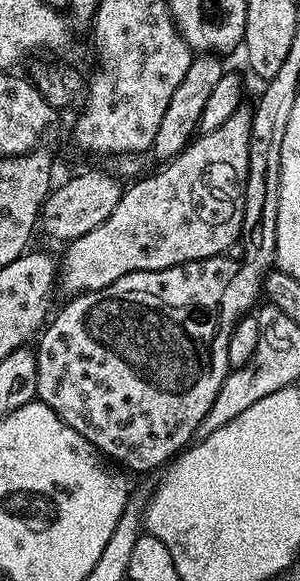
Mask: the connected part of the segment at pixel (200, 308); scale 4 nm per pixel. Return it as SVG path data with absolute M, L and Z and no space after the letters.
M273 209L263 210L260 213L258 250L249 267L243 267L239 260L231 256L204 258L200 262L194 262L194 274L184 272L181 267L180 272L172 272L172 274L167 274L164 270L134 272L130 276L122 276L122 280L114 280L114 284L110 284L106 288L92 290L88 294L77 294L68 300L60 311L58 311L59 309L55 311L54 317L43 327L38 338L40 347L35 347L34 350L36 355L36 398L45 402L64 421L66 426L74 428L74 432L78 432L86 440L90 440L90 444L95 446L105 459L111 460L113 463L121 462L121 464L116 463L121 467L129 466L132 470L156 470L160 465L163 467L165 464L171 463L196 438L196 429L198 424L202 424L202 416L206 416L206 412L210 412L210 404L214 404L214 396L218 396L218 388L222 388L222 380L230 369L228 364L230 336L234 332L237 322L257 305L256 297L261 297L265 275L268 274L276 257L277 220L278 215L273 213Z

